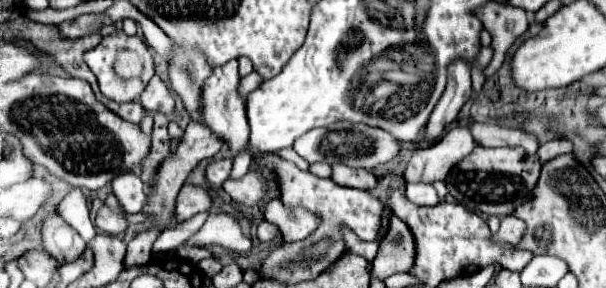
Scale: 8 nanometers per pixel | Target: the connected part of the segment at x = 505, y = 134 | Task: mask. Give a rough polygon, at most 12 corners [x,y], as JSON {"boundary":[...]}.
{"boundary":[[470,121],[474,141],[484,147],[538,151],[534,135],[502,129],[494,121]]}

